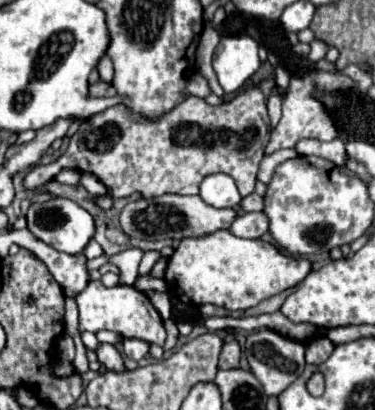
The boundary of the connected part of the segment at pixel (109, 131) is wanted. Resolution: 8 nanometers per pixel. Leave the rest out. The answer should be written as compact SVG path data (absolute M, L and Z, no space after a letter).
M250 88L220 106L210 106L202 98L190 96L158 122L142 122L122 104L116 104L84 120L78 132L70 138L66 152L48 166L32 168L24 184L30 190L40 188L60 170L74 168L76 164L78 168L84 166L86 172L94 172L114 198L130 196L134 190L144 198L154 198L168 192L198 194L202 178L214 172L230 174L240 196L248 196L254 192L258 162L264 156L270 132L270 118L260 88Z

